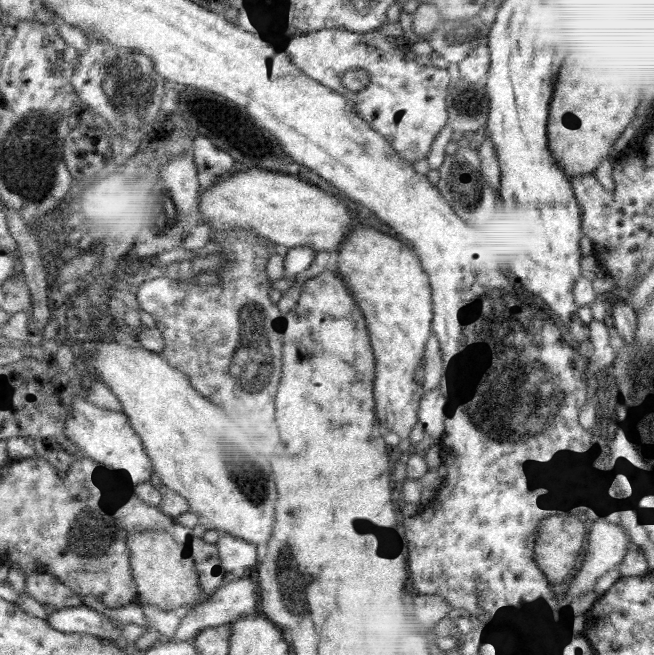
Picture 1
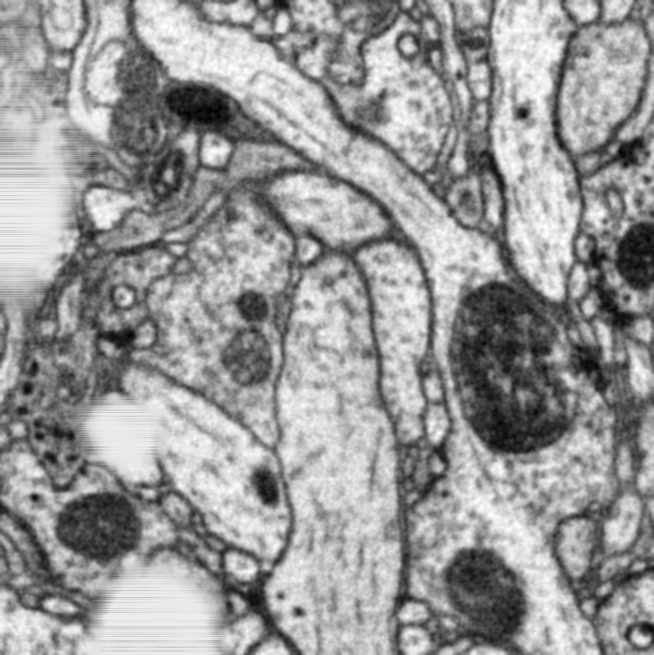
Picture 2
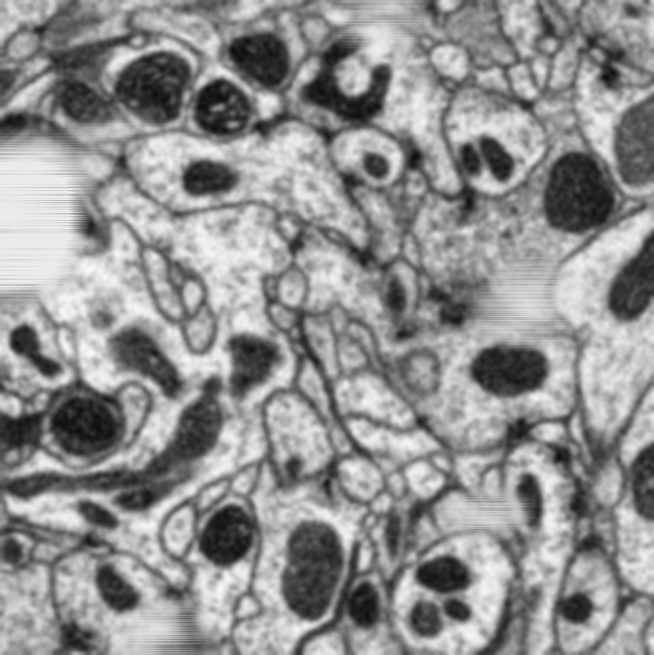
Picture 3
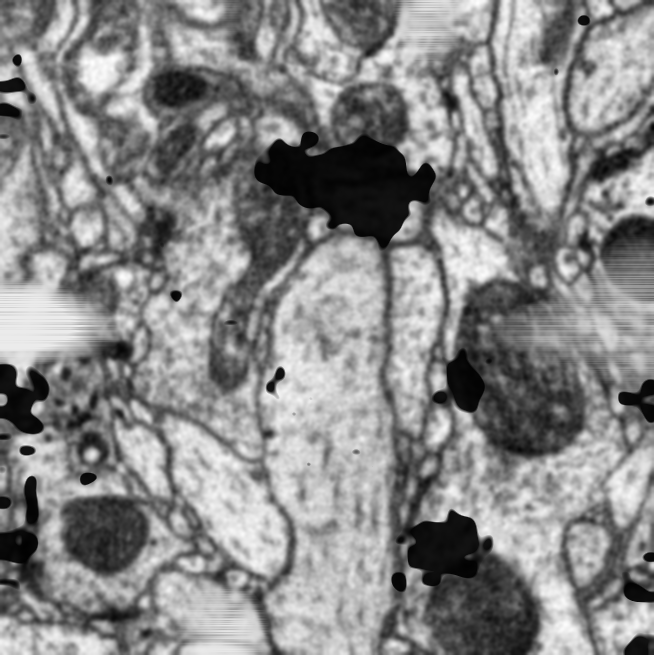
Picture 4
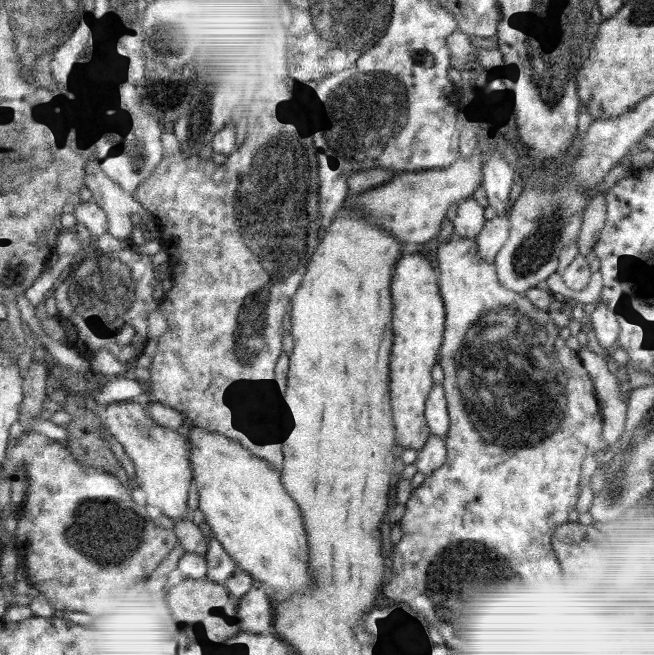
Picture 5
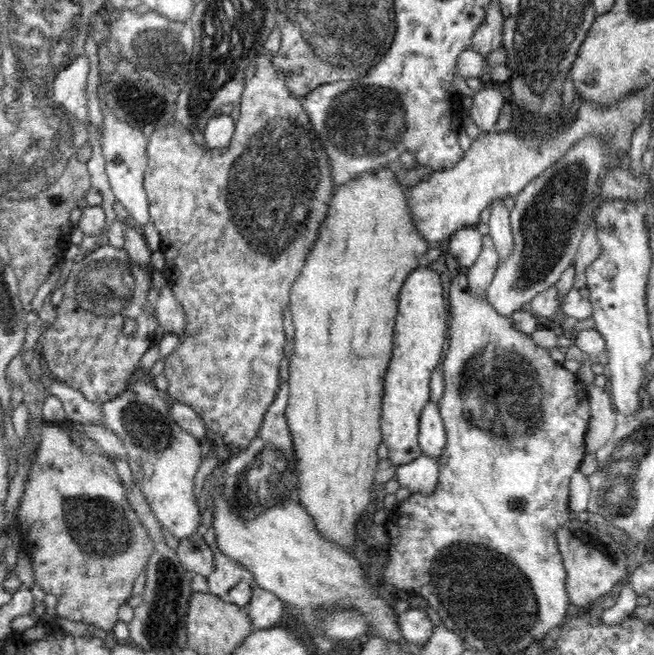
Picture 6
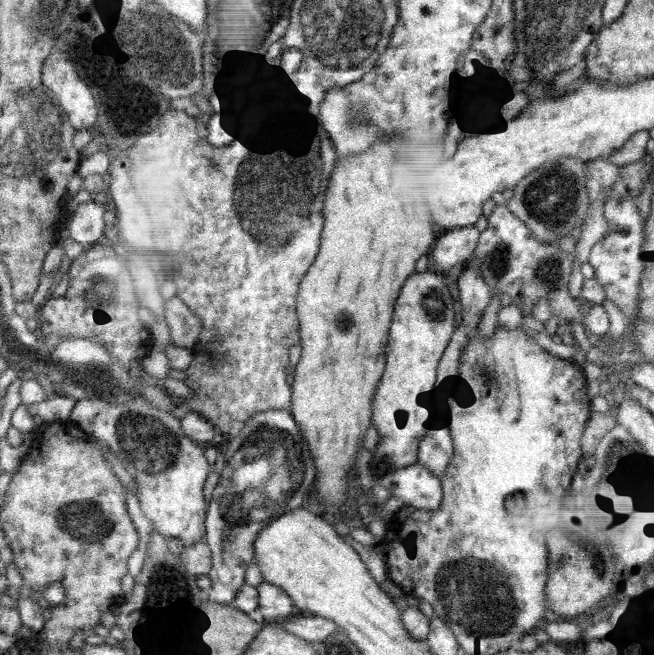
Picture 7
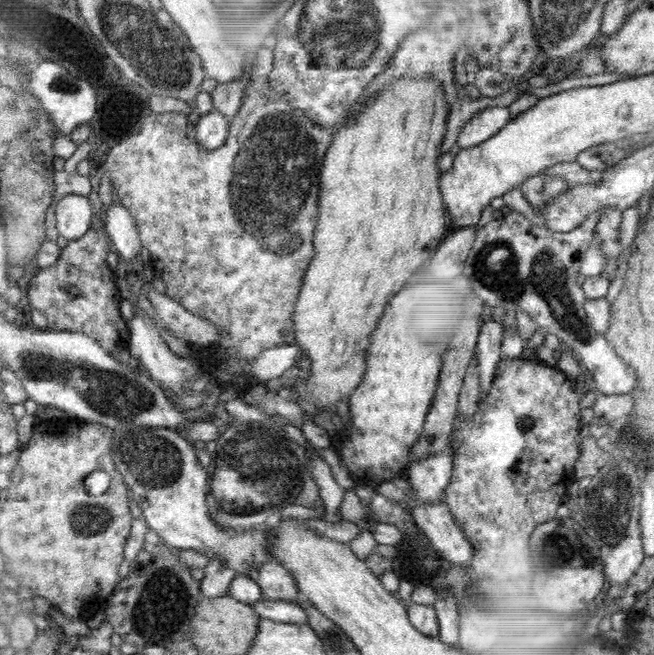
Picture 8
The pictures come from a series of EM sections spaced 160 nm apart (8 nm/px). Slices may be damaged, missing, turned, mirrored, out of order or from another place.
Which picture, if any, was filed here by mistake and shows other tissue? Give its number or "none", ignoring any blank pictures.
3

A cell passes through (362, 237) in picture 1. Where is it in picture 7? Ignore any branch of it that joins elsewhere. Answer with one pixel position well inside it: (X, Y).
(425, 321)

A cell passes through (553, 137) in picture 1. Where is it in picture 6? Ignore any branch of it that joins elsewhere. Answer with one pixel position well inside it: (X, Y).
(629, 46)

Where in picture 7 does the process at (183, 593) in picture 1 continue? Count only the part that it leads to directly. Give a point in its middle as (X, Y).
(221, 633)

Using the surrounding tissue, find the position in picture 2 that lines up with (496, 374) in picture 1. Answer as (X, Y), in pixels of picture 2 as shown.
(498, 374)

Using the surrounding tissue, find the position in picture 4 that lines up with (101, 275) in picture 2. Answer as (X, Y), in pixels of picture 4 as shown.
(96, 290)

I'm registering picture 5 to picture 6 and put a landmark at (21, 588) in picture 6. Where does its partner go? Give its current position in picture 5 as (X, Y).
(13, 586)

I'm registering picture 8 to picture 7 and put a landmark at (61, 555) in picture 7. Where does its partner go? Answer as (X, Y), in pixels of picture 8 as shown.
(56, 556)

